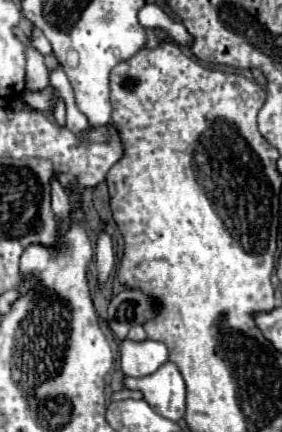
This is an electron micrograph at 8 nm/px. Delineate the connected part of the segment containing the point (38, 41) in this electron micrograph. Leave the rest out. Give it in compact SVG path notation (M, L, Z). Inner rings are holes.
M33 26L29 38L31 38L31 46L33 46L37 52L41 52L41 54L49 54L49 52L51 52L51 44L49 44L49 40L43 36L43 32L39 32L39 28Z

